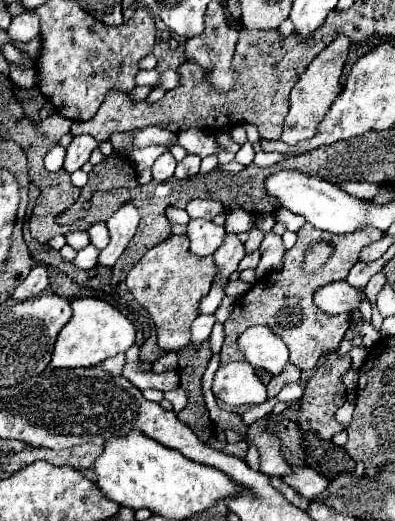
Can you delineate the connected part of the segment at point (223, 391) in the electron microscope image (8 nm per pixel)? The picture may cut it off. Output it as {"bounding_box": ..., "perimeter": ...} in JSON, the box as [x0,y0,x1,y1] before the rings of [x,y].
{"bounding_box":[212,363,266,407],"perimeter":[[[250,363],[222,365],[214,375],[212,391],[228,407],[248,407],[266,401],[266,387]]]}

